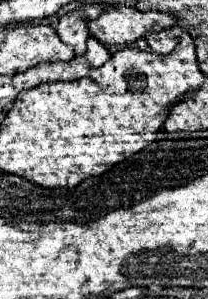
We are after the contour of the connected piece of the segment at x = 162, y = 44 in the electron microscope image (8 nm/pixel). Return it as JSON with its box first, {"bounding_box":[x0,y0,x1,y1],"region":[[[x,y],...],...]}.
{"bounding_box":[147,35,177,53],"region":[[[157,35],[157,39],[147,39],[147,43],[149,43],[149,47],[155,51],[155,53],[171,53],[173,49],[175,49],[175,45],[177,43],[173,43],[173,39],[169,37],[169,35],[161,35],[161,39],[159,39],[159,35]]]}

